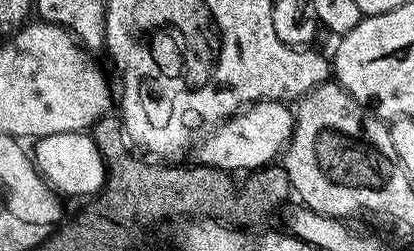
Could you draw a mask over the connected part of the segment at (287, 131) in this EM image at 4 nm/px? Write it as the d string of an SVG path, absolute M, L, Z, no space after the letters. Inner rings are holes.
M254 102L209 132L205 143L196 147L196 161L226 172L256 172L270 165L276 159L273 157L276 154L278 157L289 145L289 138L293 135L293 115L294 111L284 102Z

